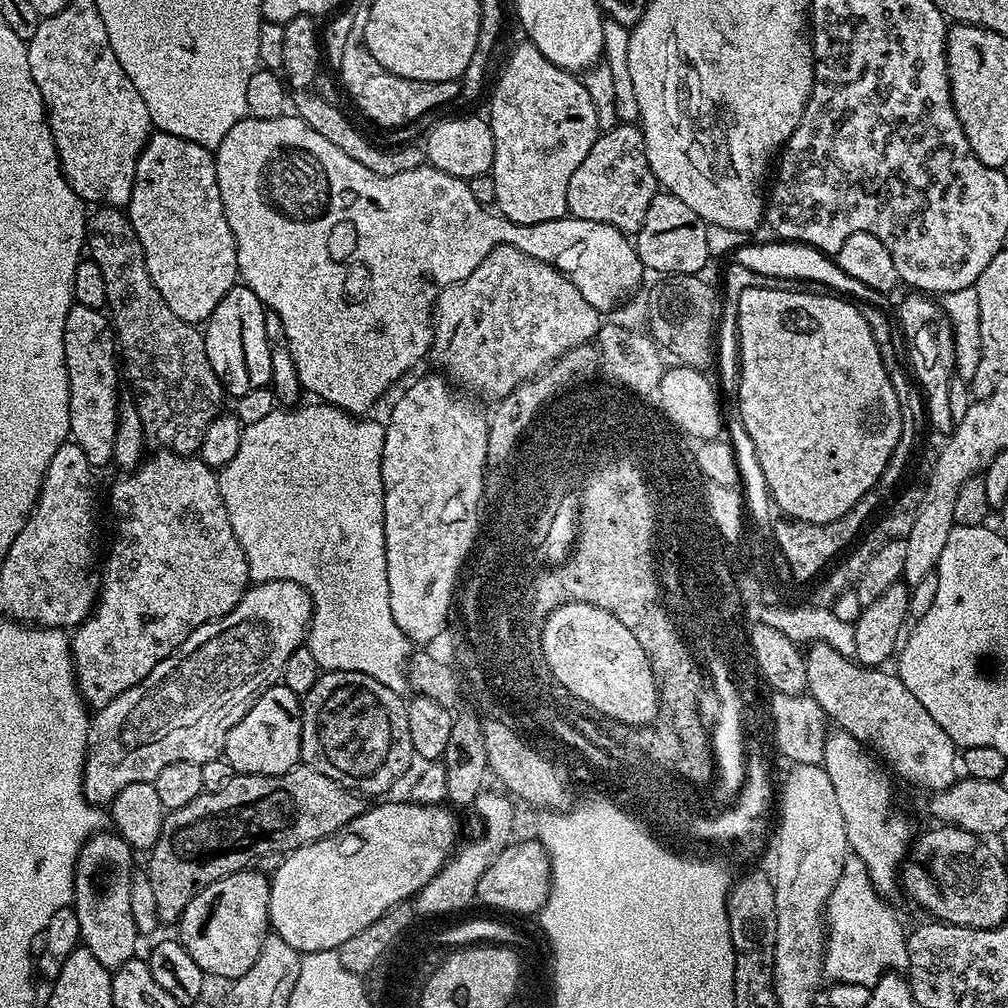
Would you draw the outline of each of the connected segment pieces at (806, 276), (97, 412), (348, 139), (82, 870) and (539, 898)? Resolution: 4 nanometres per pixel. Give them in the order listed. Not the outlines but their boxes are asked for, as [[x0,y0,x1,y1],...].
[[732,241,891,311],[64,303,120,470],[290,90,426,176],[72,830,138,970],[476,839,552,916]]

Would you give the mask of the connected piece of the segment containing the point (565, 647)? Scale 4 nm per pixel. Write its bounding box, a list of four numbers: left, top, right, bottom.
[544,603,656,726]

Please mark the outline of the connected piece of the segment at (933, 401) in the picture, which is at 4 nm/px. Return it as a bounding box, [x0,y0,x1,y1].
[900,294,956,434]

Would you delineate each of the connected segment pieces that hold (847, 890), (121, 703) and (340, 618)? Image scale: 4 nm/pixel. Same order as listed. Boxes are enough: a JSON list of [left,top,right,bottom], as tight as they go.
[[822,854,908,984],[84,648,290,805],[218,402,410,694]]

